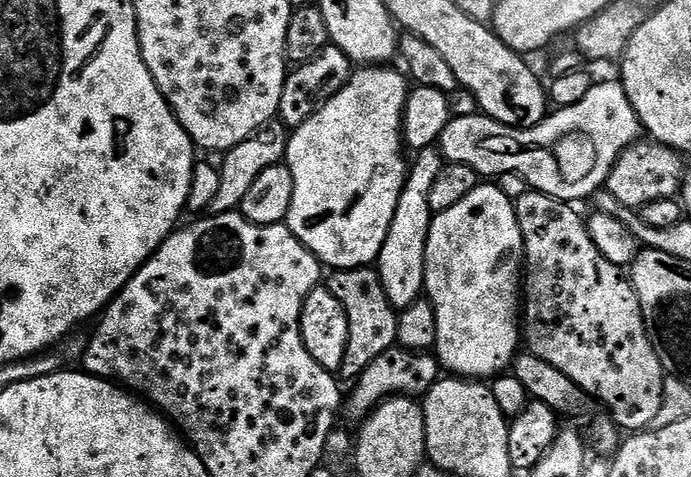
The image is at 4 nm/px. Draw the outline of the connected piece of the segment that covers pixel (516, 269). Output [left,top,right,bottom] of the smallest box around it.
[424,183,524,378]

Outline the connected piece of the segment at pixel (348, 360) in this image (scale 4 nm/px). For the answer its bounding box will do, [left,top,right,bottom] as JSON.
[326,267,398,382]

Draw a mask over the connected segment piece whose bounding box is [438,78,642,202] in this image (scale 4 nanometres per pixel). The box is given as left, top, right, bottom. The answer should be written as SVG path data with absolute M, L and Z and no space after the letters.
M619 79L604 80L593 83L590 94L582 98L582 102L574 102L574 106L556 108L545 116L538 126L533 128L511 128L502 122L492 120L483 114L471 116L453 116L448 121L446 130L442 130L438 141L438 151L447 163L470 166L481 177L497 178L513 172L520 175L529 189L541 192L555 200L577 202L595 197L607 185L608 171L614 162L627 150L630 142L641 139L642 125L630 98L626 94L623 83Z

